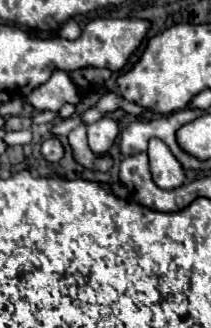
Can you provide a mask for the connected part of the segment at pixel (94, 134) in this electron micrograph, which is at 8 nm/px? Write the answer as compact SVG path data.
M101 118L93 124L89 124L87 136L89 136L91 150L97 152L97 154L103 154L103 152L109 152L115 146L115 140L119 136L119 126L111 118Z

